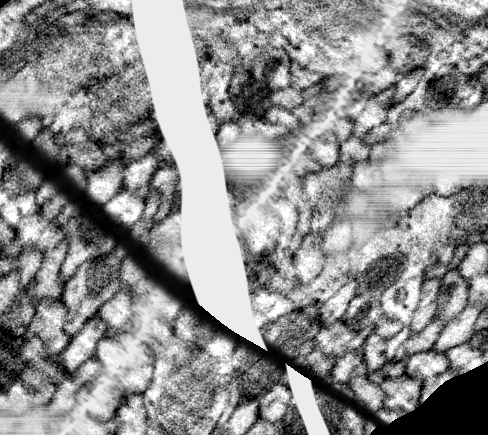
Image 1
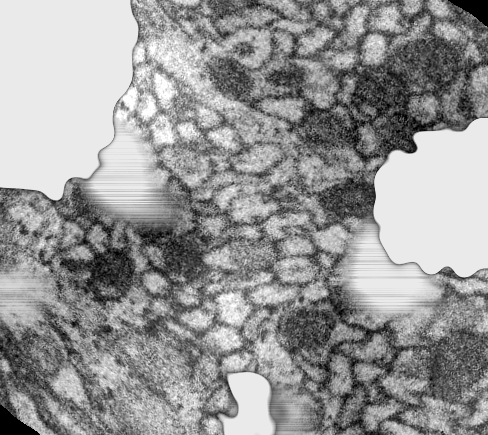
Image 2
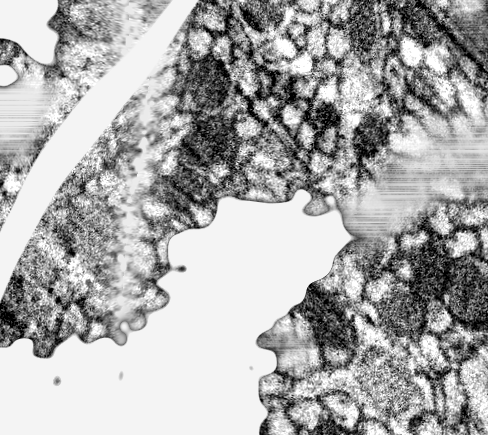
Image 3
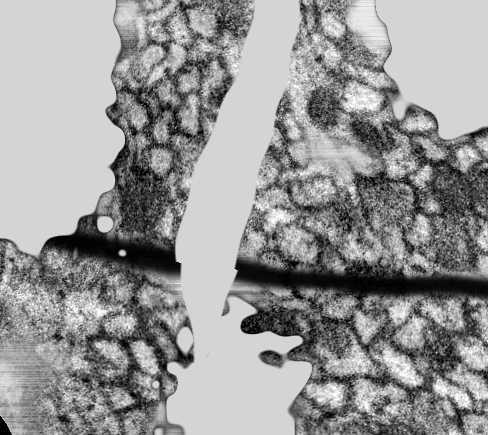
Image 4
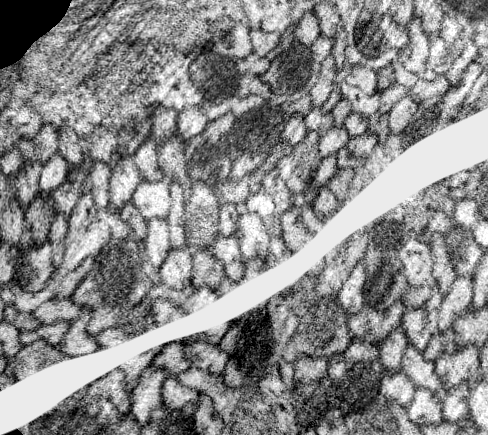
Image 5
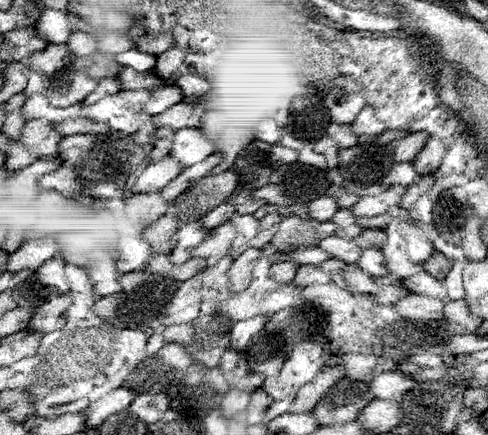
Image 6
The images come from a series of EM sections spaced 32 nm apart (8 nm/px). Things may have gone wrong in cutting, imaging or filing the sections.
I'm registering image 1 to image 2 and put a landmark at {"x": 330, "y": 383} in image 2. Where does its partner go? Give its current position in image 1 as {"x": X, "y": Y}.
{"x": 35, "y": 221}

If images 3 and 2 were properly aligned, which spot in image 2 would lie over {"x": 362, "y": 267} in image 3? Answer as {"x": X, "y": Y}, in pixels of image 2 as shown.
{"x": 345, "y": 144}

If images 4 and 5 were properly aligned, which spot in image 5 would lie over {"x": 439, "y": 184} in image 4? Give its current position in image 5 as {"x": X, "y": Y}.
{"x": 361, "y": 368}

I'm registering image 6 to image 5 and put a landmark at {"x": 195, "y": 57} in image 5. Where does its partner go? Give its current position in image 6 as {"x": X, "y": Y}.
{"x": 305, "y": 92}

